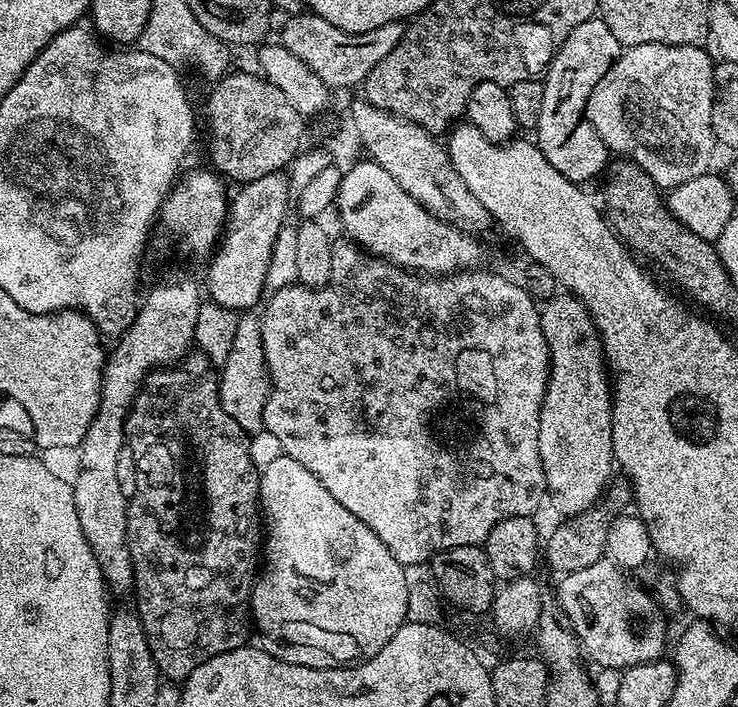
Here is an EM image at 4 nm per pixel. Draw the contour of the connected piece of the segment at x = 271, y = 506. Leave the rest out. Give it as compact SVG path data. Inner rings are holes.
M276 454L276 457L265 468L263 465L260 472L260 511L262 513L262 567L259 569L255 584L252 585L250 601L250 620L254 625L255 635L256 632L260 635L259 647L282 662L301 664L311 668L351 666L378 654L378 650L382 650L382 646L386 646L386 642L390 642L390 638L394 638L396 631L406 623L405 565L400 564L394 558L394 554L390 554L388 547L380 541L378 534L374 534L370 526L366 526L366 522L354 518L354 514L350 514L350 510L346 510L346 506L342 506L342 502L338 502L338 498L334 498L334 494L330 494L330 490L326 490L322 482L318 482L318 478L314 478L314 474L310 474L306 466L302 466L302 462L294 462L294 458L289 456Z

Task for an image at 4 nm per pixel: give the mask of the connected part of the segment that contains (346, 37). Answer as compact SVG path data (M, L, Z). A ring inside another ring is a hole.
M311 14L289 16L283 21L285 24L280 28L279 43L294 54L294 58L300 58L302 62L322 78L322 82L329 90L336 88L352 88L363 85L365 78L398 46L402 38L405 25L399 20L390 22L386 26L378 26L374 30L365 32L347 32L338 30L338 26L330 26L324 18L318 18Z

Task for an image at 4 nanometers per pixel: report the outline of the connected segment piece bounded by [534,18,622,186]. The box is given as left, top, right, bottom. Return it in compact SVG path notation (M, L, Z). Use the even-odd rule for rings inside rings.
M593 18L582 22L582 26L574 26L543 77L542 114L534 129L535 143L542 150L546 162L550 162L558 174L581 186L587 185L587 180L594 179L596 175L599 177L610 162L608 147L597 132L589 131L588 137L583 140L576 136L576 131L579 130L580 123L585 123L590 94L612 69L612 64L621 51L618 38L610 34L610 26L606 26L602 19Z

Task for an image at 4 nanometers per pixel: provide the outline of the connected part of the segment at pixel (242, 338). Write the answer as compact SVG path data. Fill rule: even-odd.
M244 314L237 322L233 346L229 356L222 363L222 371L218 376L220 382L220 401L222 410L241 424L249 434L256 434L264 428L264 407L268 401L270 381L268 367L264 361L264 347L260 337L260 321L252 314Z

